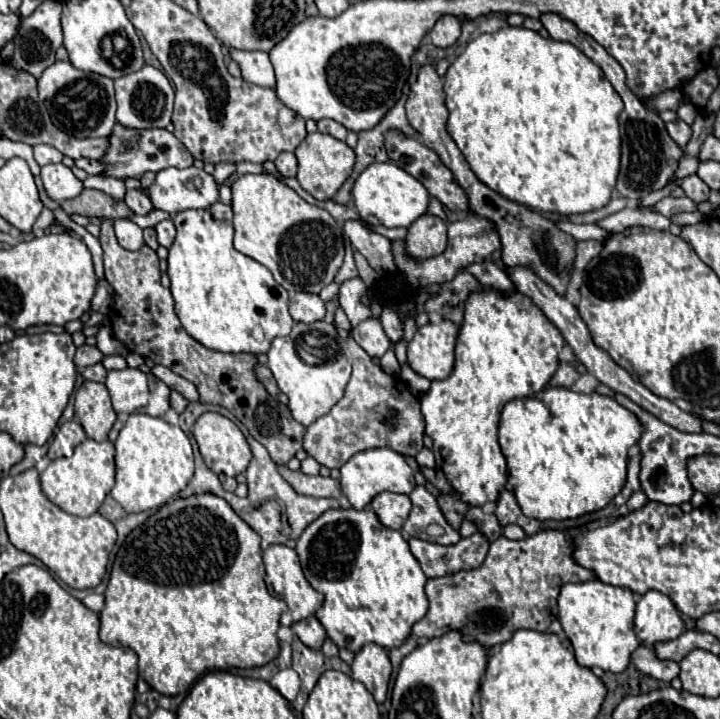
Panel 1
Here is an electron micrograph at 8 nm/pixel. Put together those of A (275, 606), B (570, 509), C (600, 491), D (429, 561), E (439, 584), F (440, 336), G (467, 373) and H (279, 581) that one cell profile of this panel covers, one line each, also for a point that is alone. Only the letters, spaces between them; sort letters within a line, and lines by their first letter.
A
B C
D
E
F
G
H

